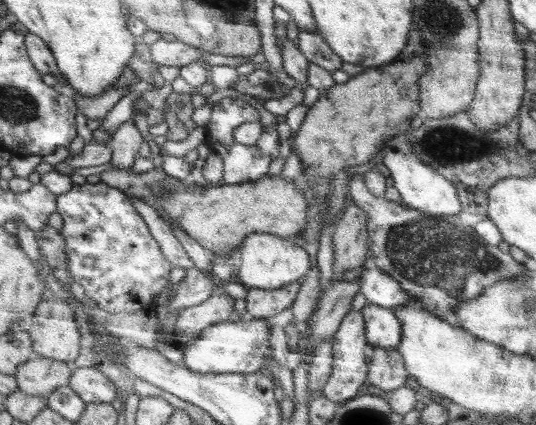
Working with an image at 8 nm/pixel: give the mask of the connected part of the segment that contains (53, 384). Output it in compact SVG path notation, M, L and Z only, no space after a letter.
M37 355L17 375L19 390L28 394L49 397L57 388L69 385L75 370L73 365L54 358Z

